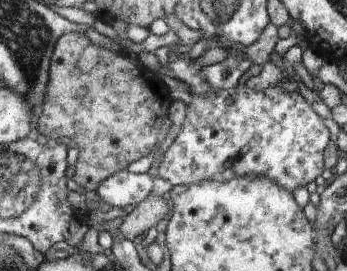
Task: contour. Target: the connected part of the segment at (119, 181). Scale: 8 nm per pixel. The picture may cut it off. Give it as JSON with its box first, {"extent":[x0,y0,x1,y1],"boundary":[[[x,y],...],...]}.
{"extent":[96,170,155,207],"boundary":[[[123,170],[107,178],[96,192],[112,207],[139,206],[152,194],[155,177]]]}

